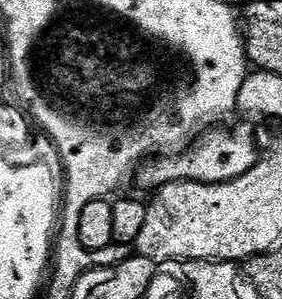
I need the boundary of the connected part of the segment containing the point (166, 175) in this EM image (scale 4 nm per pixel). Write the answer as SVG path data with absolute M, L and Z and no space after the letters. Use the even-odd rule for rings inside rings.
M240 128L234 129L233 132L214 131L208 130L188 152L180 156L161 155L145 163L139 169L141 182L152 188L151 190L159 190L166 184L175 184L178 180L193 180L199 184L224 184L249 172L258 159L256 144L252 141L251 134Z

